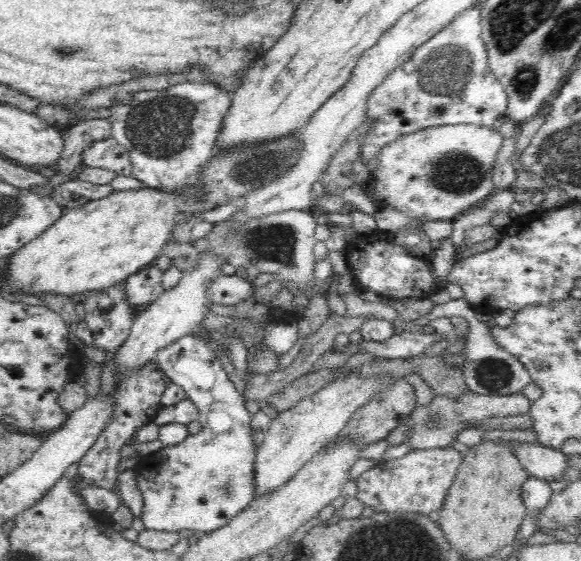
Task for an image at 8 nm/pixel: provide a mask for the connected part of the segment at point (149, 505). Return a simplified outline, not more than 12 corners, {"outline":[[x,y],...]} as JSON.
{"outline":[[197,335],[155,361],[201,431],[133,468],[146,529],[215,531],[255,497],[246,399]]}

